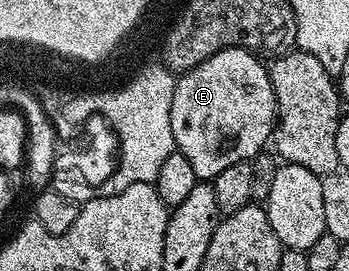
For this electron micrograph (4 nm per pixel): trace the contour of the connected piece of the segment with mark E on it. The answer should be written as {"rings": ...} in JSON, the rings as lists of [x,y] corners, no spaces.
{"rings":[[[224,49],[215,55],[211,55],[207,59],[203,59],[203,63],[199,63],[195,68],[188,69],[186,73],[177,77],[177,86],[173,92],[171,99],[171,135],[176,152],[187,155],[187,160],[191,163],[195,175],[199,179],[211,179],[215,175],[219,175],[219,171],[224,171],[226,167],[231,167],[231,163],[239,163],[240,161],[252,161],[254,157],[262,152],[261,149],[266,144],[270,144],[271,138],[275,132],[275,122],[277,120],[277,100],[273,94],[271,87],[271,79],[269,78],[269,70],[266,62],[261,62],[257,58],[256,52],[247,49]]]}

